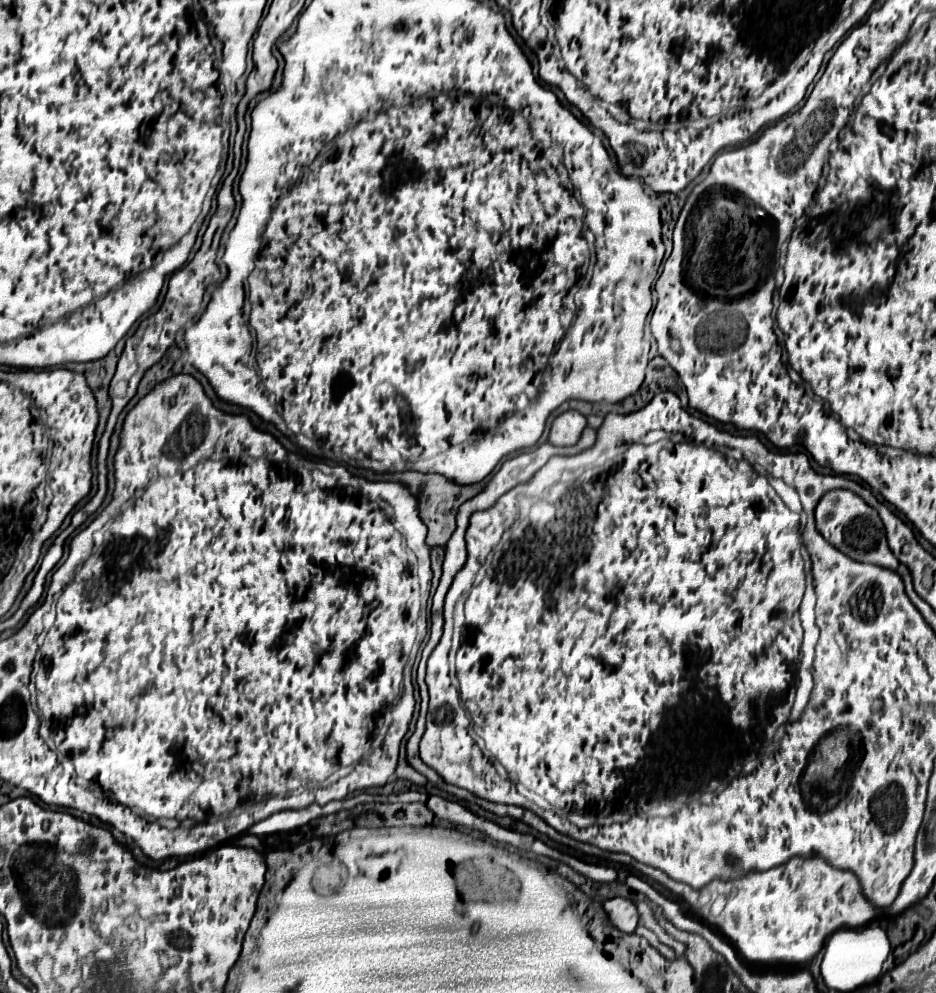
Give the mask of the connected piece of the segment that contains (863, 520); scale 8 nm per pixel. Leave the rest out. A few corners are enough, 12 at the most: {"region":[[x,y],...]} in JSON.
{"region":[[850,490],[816,504],[816,528],[840,552],[896,570],[908,568],[886,544],[878,512]]}

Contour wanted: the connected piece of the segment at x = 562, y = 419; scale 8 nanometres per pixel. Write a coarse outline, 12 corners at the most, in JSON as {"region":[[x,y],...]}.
{"region":[[568,410],[554,420],[548,440],[574,446],[586,428],[586,416]]}

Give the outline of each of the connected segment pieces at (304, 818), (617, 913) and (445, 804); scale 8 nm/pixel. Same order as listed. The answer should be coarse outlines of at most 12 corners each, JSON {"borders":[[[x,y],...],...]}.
{"borders":[[[358,798],[310,804],[302,810],[284,810],[250,826],[248,834],[262,838],[288,832],[318,816],[348,810]],[[630,898],[604,902],[610,924],[632,934],[638,910]],[[426,798],[442,820],[472,826],[472,812],[444,798]]]}

